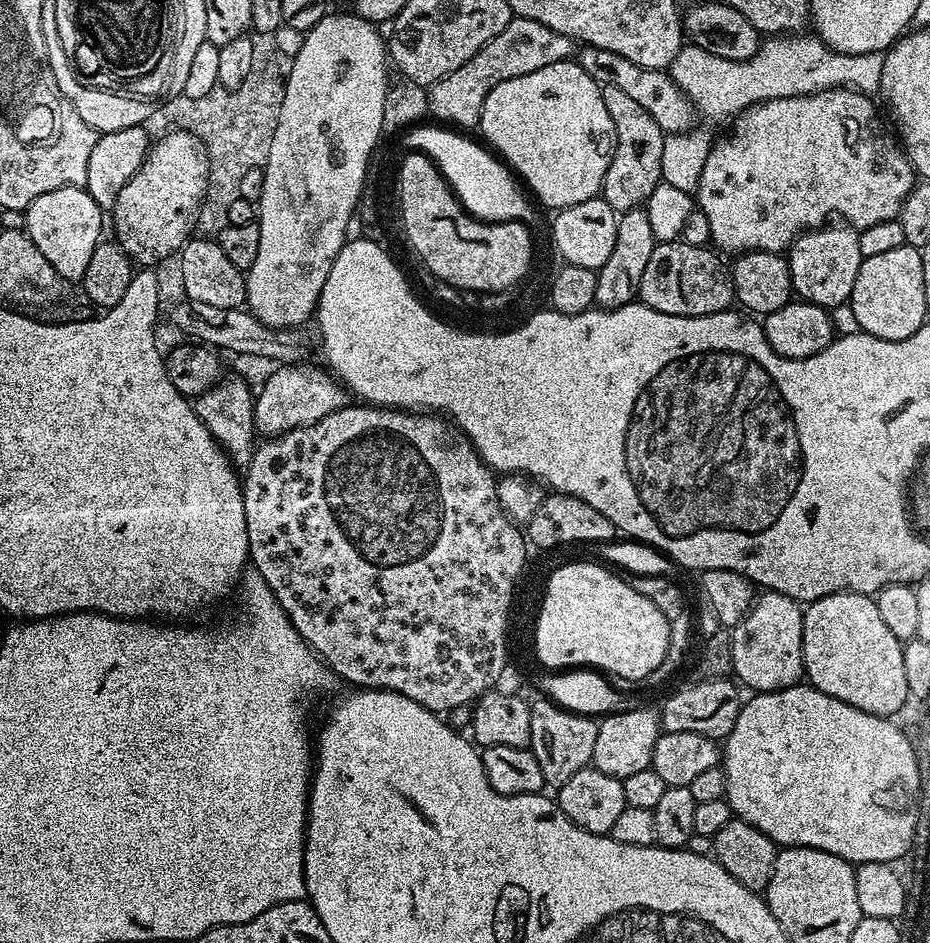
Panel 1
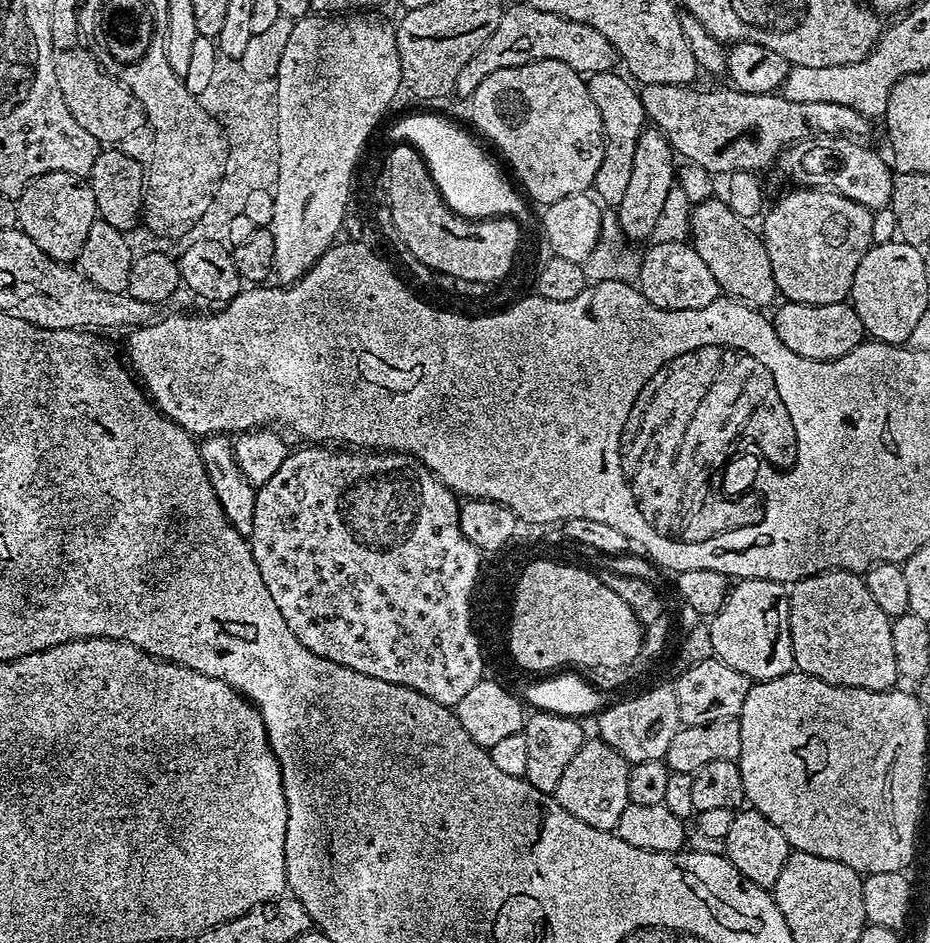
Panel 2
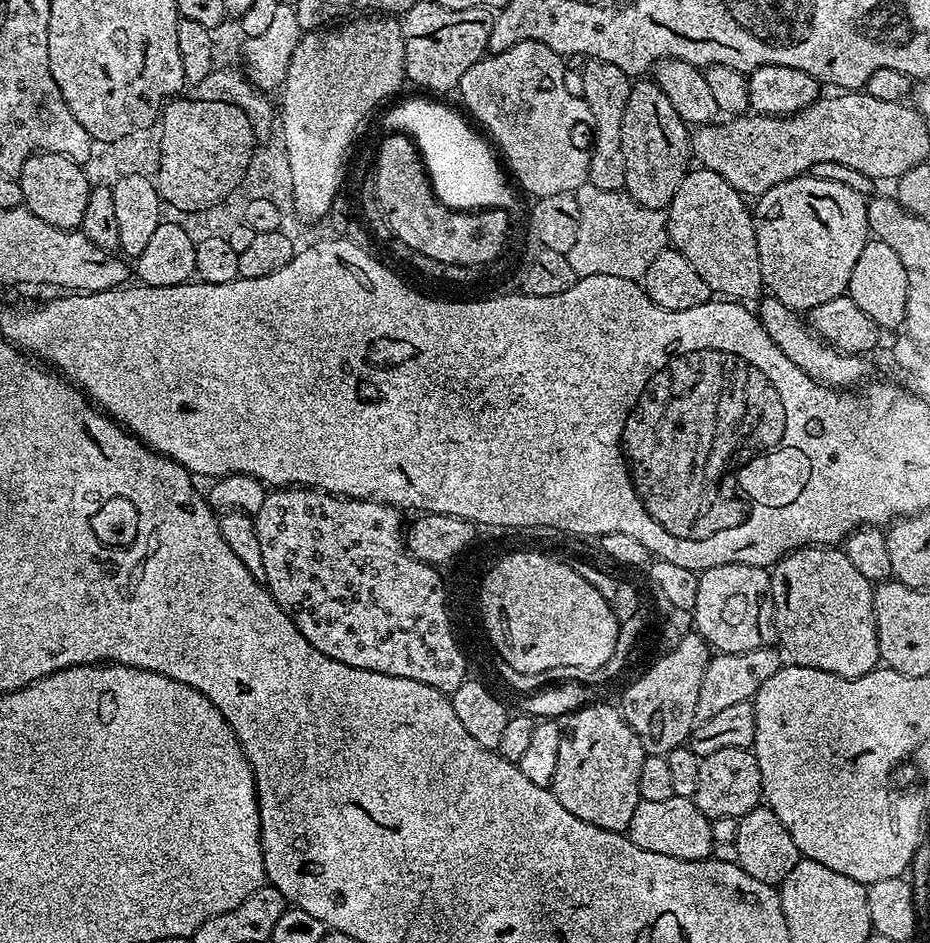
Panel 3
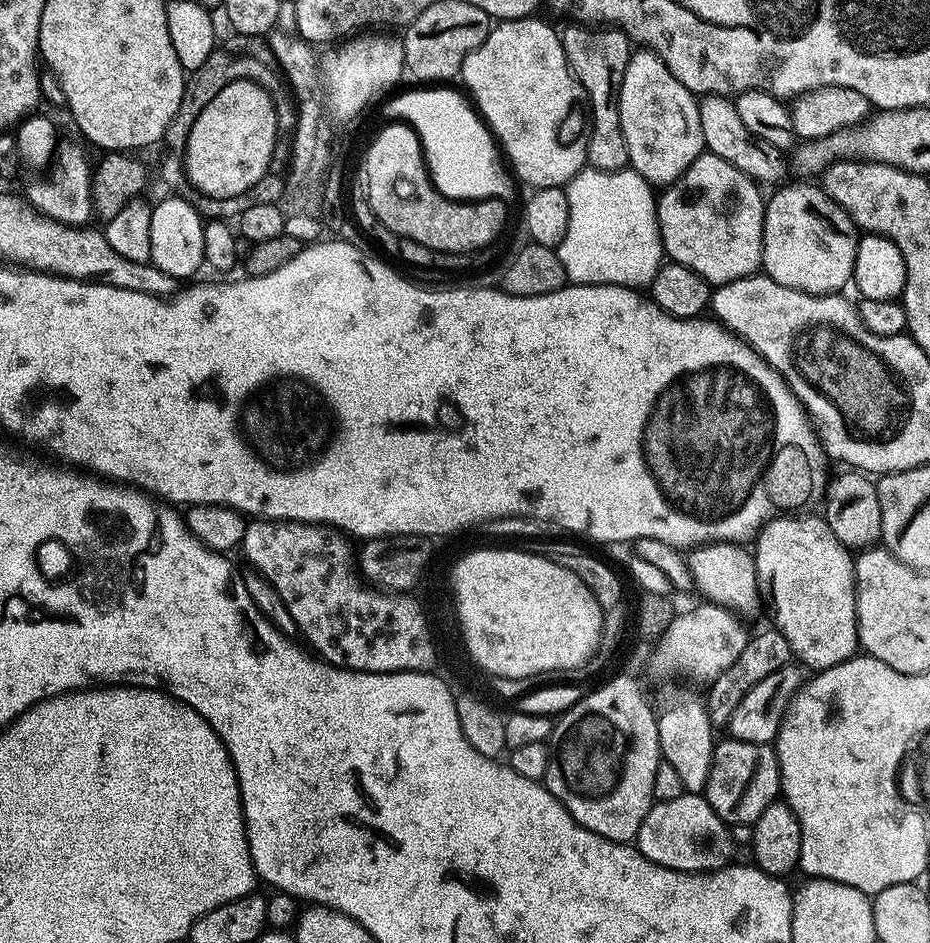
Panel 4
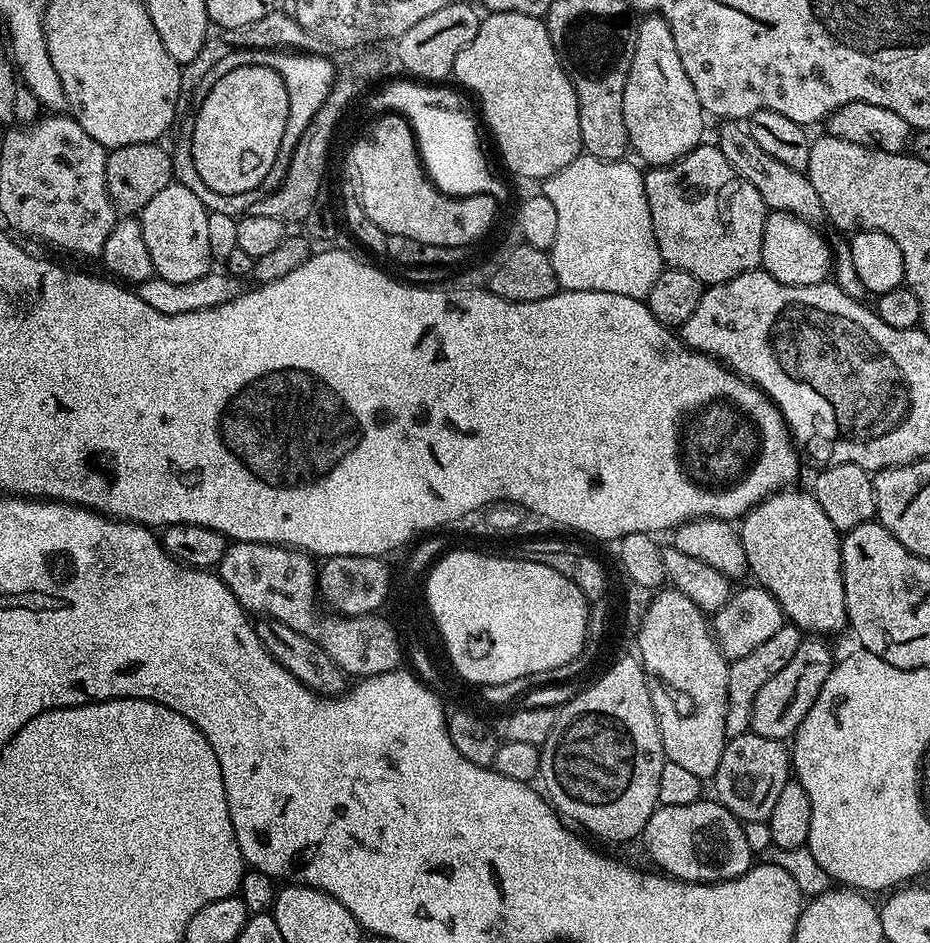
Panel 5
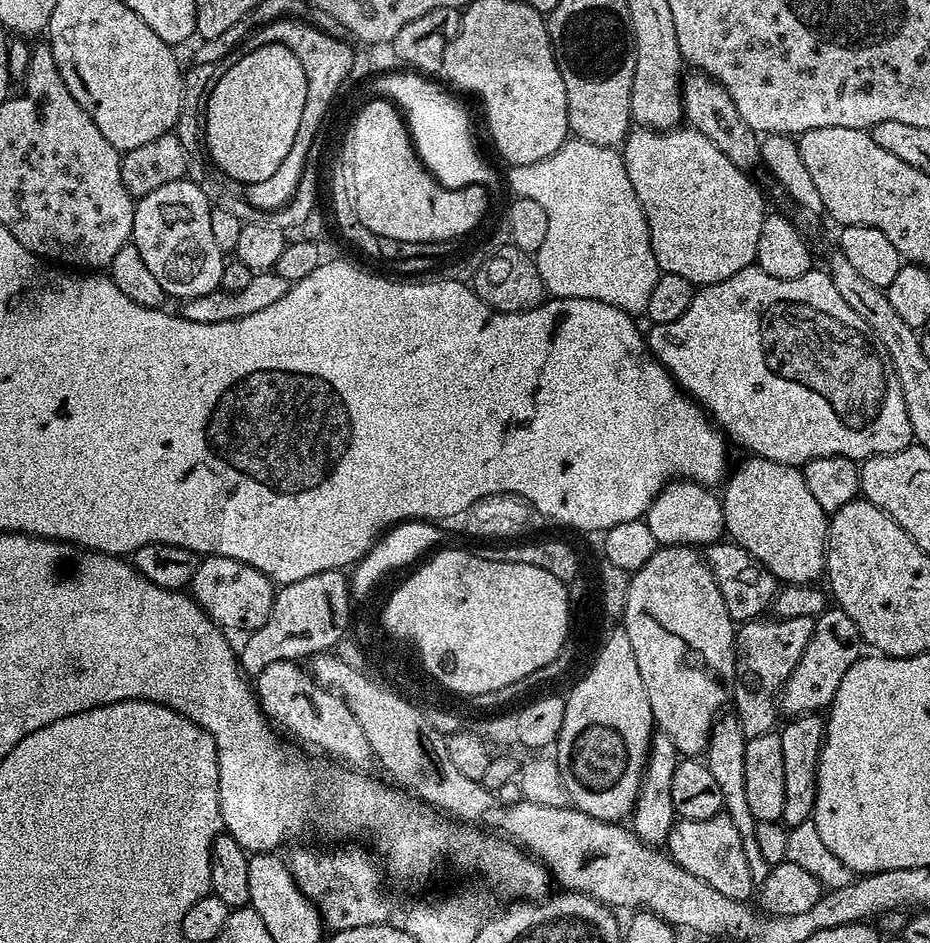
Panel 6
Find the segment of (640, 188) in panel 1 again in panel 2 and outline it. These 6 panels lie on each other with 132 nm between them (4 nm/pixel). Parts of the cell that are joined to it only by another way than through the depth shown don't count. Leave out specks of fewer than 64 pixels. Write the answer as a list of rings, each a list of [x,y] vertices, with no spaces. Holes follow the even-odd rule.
[[[616,70],[593,72],[587,77],[590,98],[594,98],[598,114],[602,114],[604,127],[604,157],[592,183],[595,199],[604,206],[618,206],[622,202],[634,167],[634,152],[638,150],[638,140],[646,127],[644,107],[637,85],[627,75],[619,76],[618,73]]]

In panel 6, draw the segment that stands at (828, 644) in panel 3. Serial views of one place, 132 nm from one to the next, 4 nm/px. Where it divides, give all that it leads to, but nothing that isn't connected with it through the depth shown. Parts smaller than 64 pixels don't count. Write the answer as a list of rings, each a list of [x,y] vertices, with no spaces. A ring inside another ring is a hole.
[[[752,456],[736,473],[734,472],[727,477],[723,485],[724,492],[722,491],[724,527],[727,535],[735,543],[741,544],[758,562],[762,562],[762,566],[766,566],[766,570],[770,570],[770,574],[774,574],[777,581],[785,585],[819,581],[819,576],[821,579],[826,572],[830,516],[822,510],[822,506],[818,506],[814,494],[810,494],[810,486],[806,486],[803,471],[791,464],[770,462],[761,456]]]

